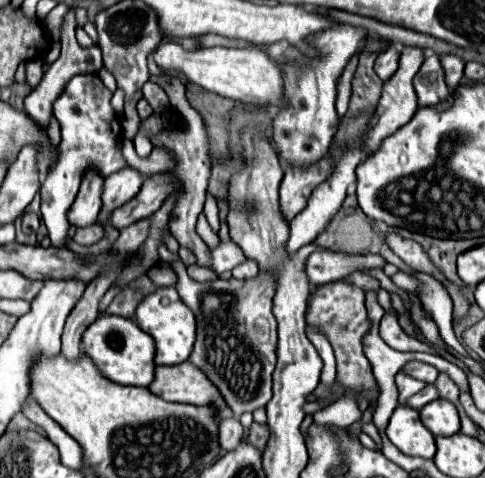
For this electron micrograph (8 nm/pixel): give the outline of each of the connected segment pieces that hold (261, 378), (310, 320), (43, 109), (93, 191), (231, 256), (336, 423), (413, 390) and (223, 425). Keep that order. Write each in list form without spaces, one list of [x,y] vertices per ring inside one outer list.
[[[167,246],[159,248],[159,256],[161,260],[167,260],[175,266],[179,282],[177,282],[177,292],[181,296],[181,300],[191,308],[191,312],[197,318],[197,340],[193,346],[193,352],[189,356],[189,362],[193,362],[193,366],[201,368],[201,372],[205,372],[205,376],[219,388],[225,404],[229,404],[233,414],[243,414],[243,412],[255,412],[257,408],[265,408],[267,402],[271,400],[271,376],[275,370],[275,362],[277,362],[277,322],[275,316],[271,312],[273,306],[273,294],[275,294],[275,278],[269,276],[267,272],[259,272],[257,278],[253,280],[245,280],[239,282],[235,278],[231,280],[211,280],[211,282],[195,282],[187,276],[185,266],[179,258],[175,258]]]
[[[341,280],[341,282],[329,282],[319,288],[315,288],[309,296],[309,306],[305,314],[307,326],[319,328],[327,340],[333,346],[335,358],[337,358],[337,382],[355,394],[364,390],[375,390],[378,388],[377,380],[371,372],[371,364],[367,356],[363,354],[363,336],[371,328],[371,320],[365,310],[365,296],[363,290]]]
[[[69,8],[69,12],[65,14],[63,18],[63,24],[61,24],[61,38],[59,38],[59,44],[61,44],[61,54],[59,58],[49,66],[49,70],[43,74],[41,82],[37,84],[37,88],[31,90],[31,94],[25,98],[25,112],[43,128],[47,128],[49,124],[49,118],[53,116],[53,102],[55,98],[61,94],[63,86],[75,76],[75,74],[91,74],[91,72],[99,72],[103,62],[101,62],[101,50],[97,46],[91,46],[91,48],[81,48],[75,40],[75,28],[77,28],[77,22],[75,22],[75,12],[73,8]]]
[[[87,172],[73,208],[69,208],[69,224],[83,228],[97,222],[97,214],[101,210],[101,186],[103,178],[99,178],[97,172]]]
[[[221,242],[215,250],[211,250],[211,258],[215,272],[223,274],[223,272],[231,272],[237,264],[241,264],[241,260],[245,260],[245,254],[241,252],[241,248],[237,248],[237,244]]]
[[[345,394],[335,404],[313,414],[313,424],[331,426],[331,428],[347,428],[361,418],[361,410],[355,404],[353,394]]]
[[[397,374],[397,388],[399,388],[399,404],[401,406],[405,406],[407,404],[407,400],[413,396],[413,394],[417,394],[419,390],[423,390],[425,388],[425,384],[423,382],[417,382],[415,378],[411,378],[411,376],[405,376],[405,374]]]
[[[229,416],[229,420],[219,422],[219,442],[223,450],[233,450],[243,440],[243,426],[237,416]]]

